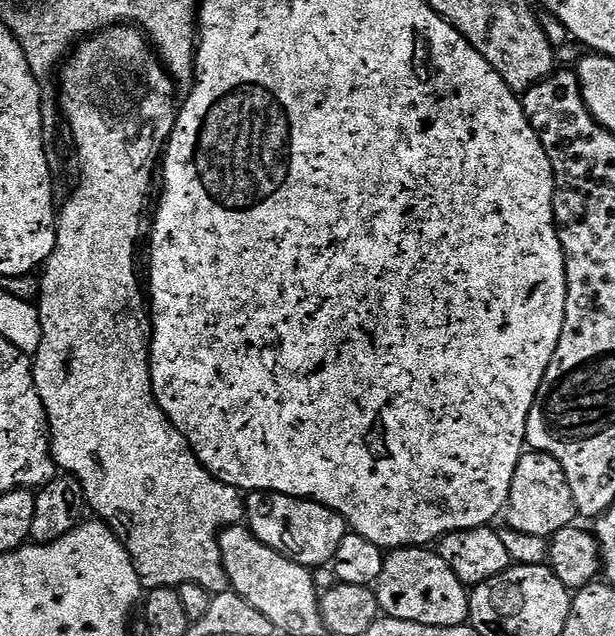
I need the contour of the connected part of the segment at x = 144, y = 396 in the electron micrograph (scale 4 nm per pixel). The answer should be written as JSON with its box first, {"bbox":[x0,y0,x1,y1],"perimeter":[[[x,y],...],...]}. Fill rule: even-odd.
{"bbox":[33,23,245,595],"perimeter":[[[131,23],[113,25],[110,29],[100,29],[90,39],[74,46],[73,52],[62,62],[57,73],[59,81],[59,105],[63,108],[63,117],[67,120],[67,129],[71,132],[71,141],[75,144],[75,157],[79,160],[79,186],[71,193],[67,202],[62,202],[57,213],[55,226],[55,246],[49,259],[42,266],[43,282],[39,285],[37,308],[41,319],[41,347],[33,354],[35,386],[41,395],[41,403],[47,412],[49,436],[51,438],[51,455],[56,466],[64,474],[75,477],[81,483],[86,504],[96,518],[114,531],[116,537],[129,551],[129,559],[139,576],[140,586],[144,590],[174,589],[185,583],[197,583],[205,587],[212,595],[228,592],[227,572],[221,559],[219,534],[231,525],[238,525],[245,517],[245,497],[232,485],[219,481],[195,457],[189,443],[173,427],[173,423],[161,411],[151,389],[151,350],[149,348],[149,309],[145,304],[145,289],[139,286],[139,273],[135,270],[135,248],[139,245],[139,232],[143,229],[143,212],[147,209],[147,196],[151,193],[151,176],[156,176],[157,166],[164,156],[167,140],[175,130],[177,85],[166,65],[159,59],[147,34]]]}

